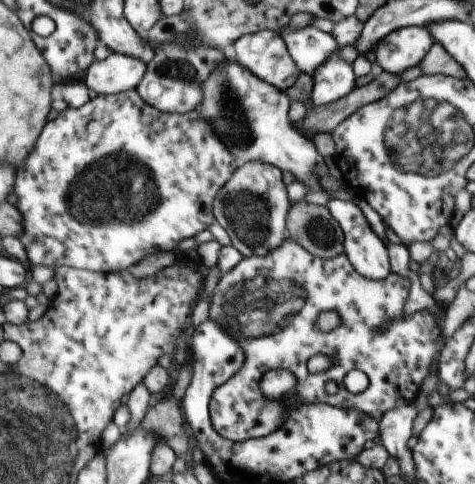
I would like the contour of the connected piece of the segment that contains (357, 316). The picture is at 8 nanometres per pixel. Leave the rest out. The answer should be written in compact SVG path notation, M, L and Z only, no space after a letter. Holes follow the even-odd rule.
M288 238L283 240L275 250L269 250L265 256L242 259L228 273L221 276L209 300L209 320L225 328L225 332L229 332L229 336L239 342L245 354L245 362L238 373L230 381L219 386L210 398L210 422L214 430L223 439L230 441L267 438L271 432L281 428L293 404L297 406L297 404L317 402L339 406L339 408L355 408L377 421L391 408L410 405L411 400L415 400L415 396L419 394L421 382L433 370L439 350L443 348L440 326L435 324L435 318L439 316L439 320L443 319L445 312L445 308L440 306L435 312L416 309L413 314L403 316L402 309L408 298L410 286L411 283L406 277L393 273L379 282L367 280L355 272L345 254L325 260L315 258ZM329 310L339 314L339 326L333 328L331 332L321 332L315 328L315 320L321 312L329 312ZM315 354L327 356L331 360L331 368L325 372L309 373L306 363ZM271 368L285 368L295 374L297 386L291 390L291 396L287 396L289 402L287 398L281 398L279 402L275 398L269 400L259 392L261 374ZM349 370L359 370L365 374L368 384L363 392L349 394L343 388L343 384L340 384L341 378ZM326 380L336 383L335 394L329 395L325 392Z

